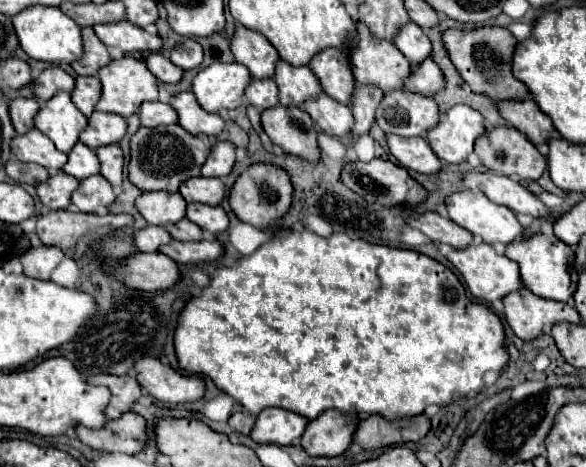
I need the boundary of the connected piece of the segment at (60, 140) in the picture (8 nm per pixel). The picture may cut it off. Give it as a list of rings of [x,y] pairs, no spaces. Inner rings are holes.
[[[56,93],[50,101],[42,103],[34,123],[36,129],[56,145],[56,149],[70,153],[70,149],[80,141],[80,133],[86,129],[88,117],[72,105],[70,93]]]

